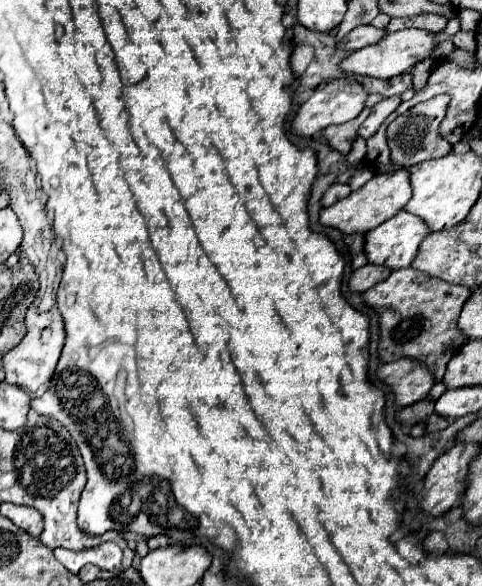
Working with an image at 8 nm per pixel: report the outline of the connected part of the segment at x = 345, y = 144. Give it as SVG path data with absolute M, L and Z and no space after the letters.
M365 108L357 118L349 120L349 122L345 122L345 124L341 124L341 126L327 126L327 128L323 130L323 140L325 140L331 148L335 148L337 152L347 154L347 152L351 150L353 140L357 138L357 130L359 130L361 122L363 122L367 116L369 116L369 108Z

